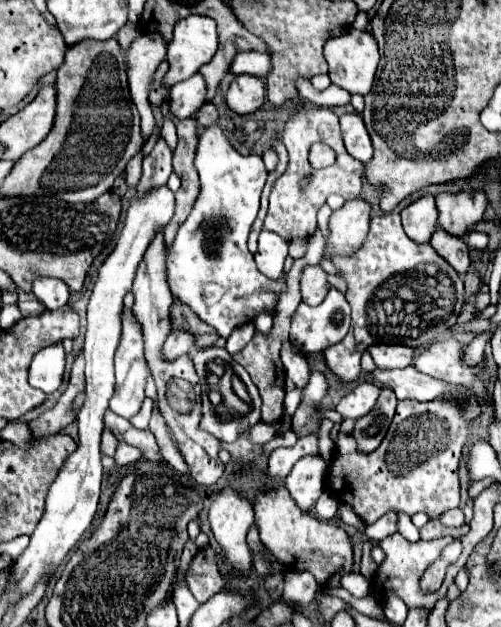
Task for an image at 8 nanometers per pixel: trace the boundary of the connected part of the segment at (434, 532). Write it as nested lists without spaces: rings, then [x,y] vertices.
[[[430,520],[424,528],[420,528],[420,538],[422,540],[434,540],[434,538],[444,538],[444,536],[460,538],[462,534],[466,534],[466,530],[468,530],[468,526],[448,528],[448,526],[442,526],[438,520]]]

